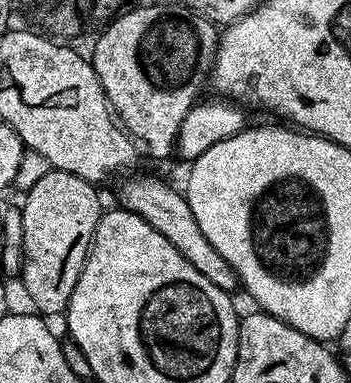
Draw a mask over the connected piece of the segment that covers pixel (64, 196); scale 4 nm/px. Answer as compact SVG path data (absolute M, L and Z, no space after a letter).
M50 168L49 173L24 194L25 205L22 204L20 210L25 258L19 281L25 284L25 293L33 300L32 308L38 314L61 315L68 310L103 212L97 189L94 182L79 179L79 175Z

